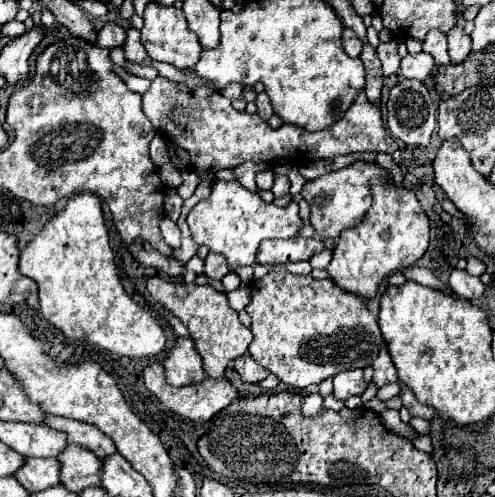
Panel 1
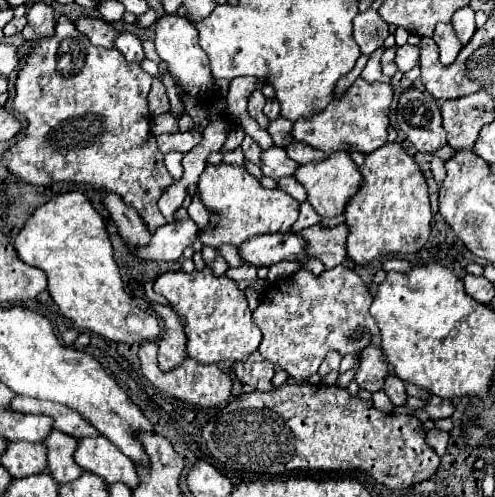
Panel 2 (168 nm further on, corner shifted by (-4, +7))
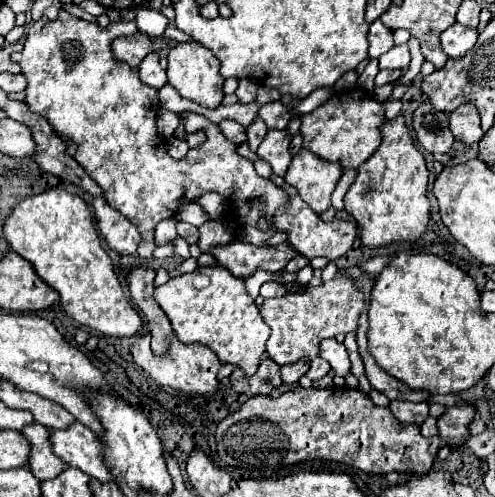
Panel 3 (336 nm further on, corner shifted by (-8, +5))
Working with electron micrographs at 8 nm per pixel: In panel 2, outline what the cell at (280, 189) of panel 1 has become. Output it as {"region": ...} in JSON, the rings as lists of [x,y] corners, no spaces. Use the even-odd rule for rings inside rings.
{"region":[[[272,147],[266,153],[262,153],[262,173],[274,181],[294,175],[298,169],[298,163],[292,161],[282,147]]]}

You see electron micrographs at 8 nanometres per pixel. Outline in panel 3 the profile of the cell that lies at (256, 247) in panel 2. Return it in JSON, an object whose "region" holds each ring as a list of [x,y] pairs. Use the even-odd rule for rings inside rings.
{"region":[[[230,241],[228,245],[212,247],[210,255],[232,275],[246,279],[254,275],[256,269],[278,273],[298,253],[288,243],[280,243],[278,247],[252,247],[244,241]]]}

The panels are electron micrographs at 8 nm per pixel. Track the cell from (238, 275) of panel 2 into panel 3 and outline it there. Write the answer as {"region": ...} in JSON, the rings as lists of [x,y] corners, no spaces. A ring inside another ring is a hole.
{"region":[[[264,283],[262,289],[260,289],[260,295],[264,299],[268,299],[268,297],[280,297],[280,295],[286,295],[286,287],[280,285],[280,283]]]}

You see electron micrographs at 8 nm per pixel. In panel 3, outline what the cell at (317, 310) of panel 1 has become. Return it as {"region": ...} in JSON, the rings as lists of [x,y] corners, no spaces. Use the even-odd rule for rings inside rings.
{"region":[[[334,277],[318,287],[308,285],[306,293],[296,295],[288,293],[276,299],[264,299],[260,315],[266,325],[272,329],[270,339],[266,341],[266,351],[272,361],[278,365],[294,363],[302,357],[310,359],[310,371],[306,373],[312,381],[328,375],[330,363],[318,357],[318,347],[322,339],[336,337],[338,333],[354,333],[358,327],[358,317],[364,307],[364,295],[354,287],[354,279]]]}

